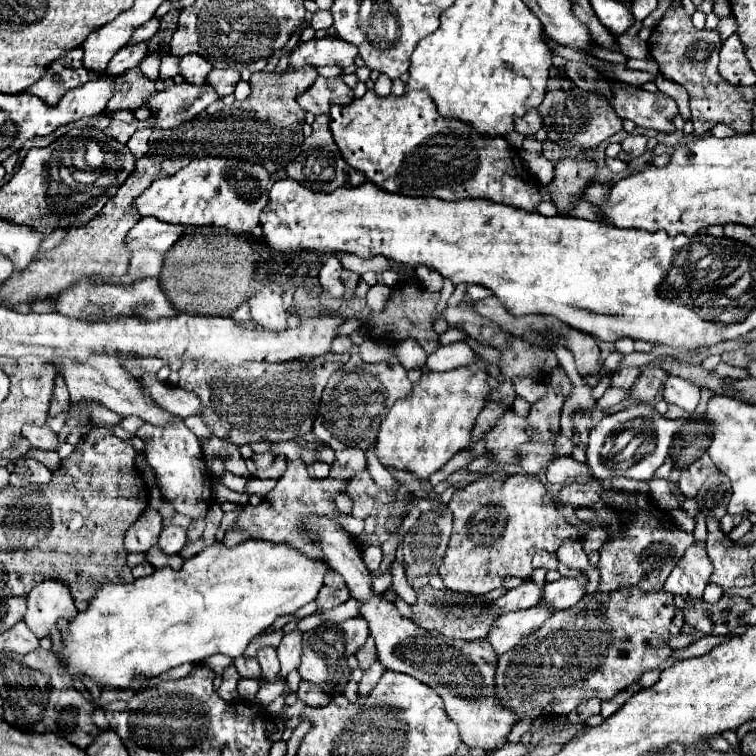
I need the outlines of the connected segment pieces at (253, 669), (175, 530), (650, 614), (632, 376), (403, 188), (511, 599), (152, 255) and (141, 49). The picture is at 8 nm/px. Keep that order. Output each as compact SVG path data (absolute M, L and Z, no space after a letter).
M239 657L233 659L233 665L237 667L241 677L251 677L251 679L261 679L261 671L259 671L259 663L255 659L247 659L247 657Z
M163 527L161 535L159 535L159 547L165 553L181 553L181 549L187 545L187 529L183 527Z
M619 587L611 593L587 593L575 607L555 611L555 615L551 615L539 631L527 635L519 647L513 647L511 651L503 653L503 657L499 657L495 679L497 699L501 699L503 705L515 709L519 719L567 715L581 701L591 697L613 699L619 691L631 687L645 671L657 669L671 655L667 637L673 615L673 595L661 595L661 589L639 591L639 587Z
M621 367L619 371L613 373L611 377L611 385L613 387L631 387L635 383L635 379L639 377L641 373L641 367Z
M367 91L361 99L347 103L347 107L331 107L329 115L329 129L343 159L385 191L411 197L439 197L445 201L489 199L525 211L535 211L535 207L543 201L539 183L525 171L517 149L511 147L505 137L479 135L469 123L463 123L461 119L441 117L425 91L407 91L401 97L379 97L375 91Z
M535 581L523 583L517 589L511 589L503 597L493 601L491 609L495 609L497 613L507 613L507 611L517 611L517 609L533 607L535 603L541 601L543 587L545 587L545 583L535 583Z
M145 249L145 251L137 251L131 257L131 265L129 265L129 275L139 279L147 279L147 277L157 277L163 265L163 253L155 251L155 249Z
M147 41L127 43L127 45L121 47L119 53L111 59L111 63L107 65L105 73L109 73L109 75L121 75L121 73L125 73L127 69L139 65L145 57L147 57Z

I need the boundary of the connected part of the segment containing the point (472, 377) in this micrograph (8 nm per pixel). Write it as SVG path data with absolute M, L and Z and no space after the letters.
M477 355L475 363L467 367L457 367L445 373L423 371L421 379L413 383L411 395L407 399L399 399L381 423L377 437L379 461L385 467L413 471L419 479L427 479L457 451L467 449L475 421L491 393L487 383L487 365L489 361Z

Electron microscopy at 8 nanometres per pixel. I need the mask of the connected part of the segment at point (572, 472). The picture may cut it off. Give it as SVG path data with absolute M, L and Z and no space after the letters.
M557 457L555 461L549 463L545 475L547 475L549 483L567 483L567 481L573 481L579 473L591 475L591 471L583 465L579 465L573 457Z

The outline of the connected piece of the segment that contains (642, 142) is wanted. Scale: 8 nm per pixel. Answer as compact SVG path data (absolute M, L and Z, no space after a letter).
M629 135L623 143L621 143L623 151L629 153L631 157L641 157L647 151L647 137L645 135Z

